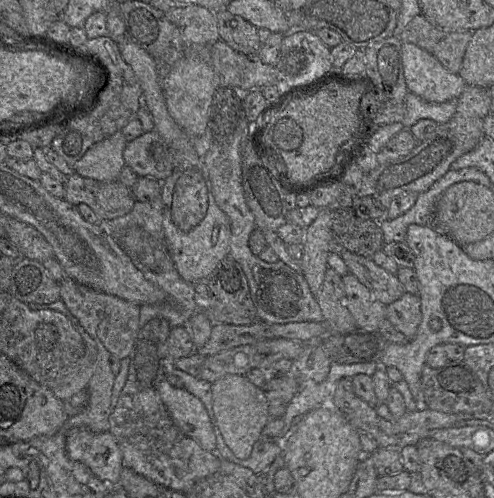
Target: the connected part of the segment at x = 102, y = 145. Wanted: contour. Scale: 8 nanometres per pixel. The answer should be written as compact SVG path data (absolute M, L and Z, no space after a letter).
M120 131L96 142L75 163L74 172L100 182L118 180L125 166L123 151L126 143Z

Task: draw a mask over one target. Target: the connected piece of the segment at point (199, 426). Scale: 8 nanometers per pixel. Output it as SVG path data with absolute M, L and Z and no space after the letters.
M166 379L159 384L161 400L176 427L202 449L216 452L216 436L202 401L185 388L176 388Z

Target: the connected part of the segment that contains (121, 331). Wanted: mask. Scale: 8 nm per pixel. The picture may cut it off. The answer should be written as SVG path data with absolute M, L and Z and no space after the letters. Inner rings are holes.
M65 278L60 282L60 299L83 328L98 339L110 353L120 360L129 357L140 329L138 304L95 290L71 278Z

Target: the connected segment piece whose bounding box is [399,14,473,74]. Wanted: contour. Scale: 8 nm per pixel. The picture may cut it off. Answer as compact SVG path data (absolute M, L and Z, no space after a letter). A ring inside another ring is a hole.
M423 15L415 16L402 30L402 43L412 43L432 54L450 73L458 74L473 31L445 31Z

